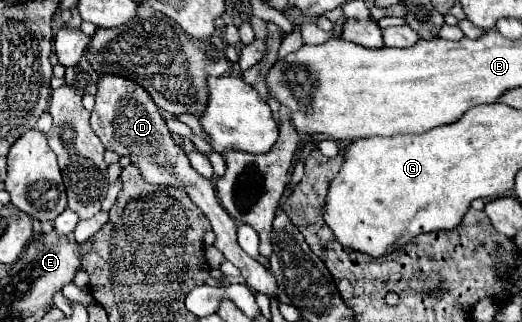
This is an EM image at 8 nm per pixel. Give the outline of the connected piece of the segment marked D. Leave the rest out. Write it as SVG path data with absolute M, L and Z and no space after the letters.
M103 74L99 84L97 84L97 94L95 94L95 108L91 112L91 128L103 142L105 150L117 152L119 156L129 156L131 164L135 164L143 176L145 182L157 184L157 186L175 186L187 192L193 204L197 204L203 214L209 218L213 232L217 236L215 246L225 254L229 262L233 262L239 270L245 282L255 290L263 292L271 298L277 298L277 282L273 274L263 268L257 260L249 258L239 242L237 242L237 226L233 218L221 208L213 184L205 180L201 174L197 174L187 158L187 154L181 150L181 146L173 140L165 118L159 114L157 104L149 96L145 88L141 88L137 82L125 76L113 76L113 74Z

